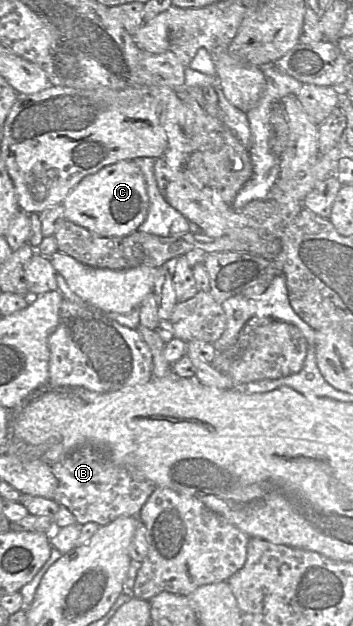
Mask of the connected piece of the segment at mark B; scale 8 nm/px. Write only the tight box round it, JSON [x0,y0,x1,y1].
[51,445,156,526]

